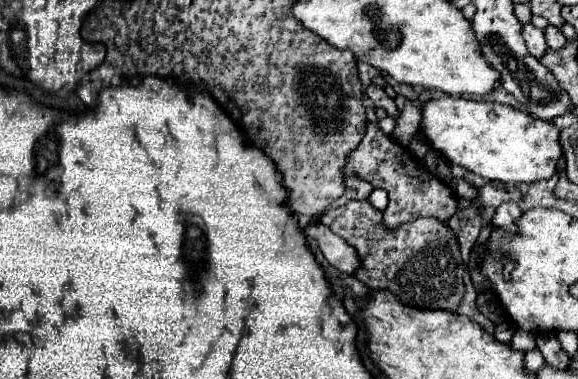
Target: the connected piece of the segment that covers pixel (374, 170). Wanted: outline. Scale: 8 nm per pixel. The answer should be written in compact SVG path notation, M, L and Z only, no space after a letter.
M368 122L366 136L360 148L356 148L354 154L350 154L344 174L346 176L358 174L372 186L388 192L388 206L382 212L384 214L382 222L388 230L394 230L410 220L416 220L418 216L438 216L438 220L450 220L454 208L458 206L454 190L446 186L440 178L430 174L418 160L414 160L414 156L408 150L392 142L392 138L386 136L376 122Z

